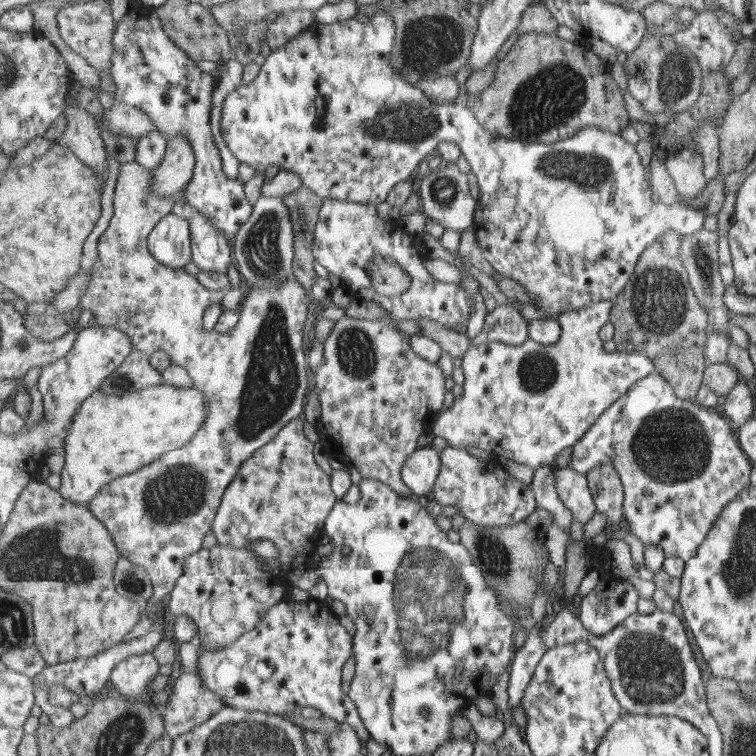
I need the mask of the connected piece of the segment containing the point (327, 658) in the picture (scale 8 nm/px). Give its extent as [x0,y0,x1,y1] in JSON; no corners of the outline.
[195,599,373,744]

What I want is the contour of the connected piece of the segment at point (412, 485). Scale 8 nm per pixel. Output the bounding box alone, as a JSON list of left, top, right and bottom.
[402,445,442,497]

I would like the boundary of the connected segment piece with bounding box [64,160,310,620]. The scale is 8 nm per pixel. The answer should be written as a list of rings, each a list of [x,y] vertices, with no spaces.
[[[136,160],[128,163],[123,163],[119,166],[118,178],[115,182],[114,194],[112,199],[112,216],[108,222],[107,227],[99,236],[96,243],[96,250],[98,254],[98,262],[89,264],[90,269],[90,287],[86,294],[83,295],[82,304],[76,310],[65,314],[65,321],[73,329],[83,331],[81,324],[78,324],[78,316],[82,310],[92,310],[96,314],[97,325],[114,325],[121,332],[125,331],[127,336],[134,342],[134,350],[140,350],[146,352],[148,355],[153,354],[158,348],[165,351],[169,358],[173,362],[184,366],[187,372],[192,376],[194,380],[194,386],[204,392],[206,396],[206,402],[208,402],[207,416],[202,427],[193,435],[193,438],[184,444],[181,448],[172,450],[166,455],[163,455],[160,459],[157,459],[154,463],[148,464],[147,466],[140,468],[137,472],[127,474],[119,477],[118,479],[112,480],[109,484],[103,488],[103,491],[99,491],[93,499],[90,500],[88,506],[94,512],[96,517],[106,525],[107,531],[114,538],[114,542],[117,545],[119,553],[122,557],[131,560],[133,564],[143,566],[150,576],[153,584],[153,597],[149,601],[143,603],[147,609],[151,610],[150,615],[157,618],[157,608],[163,604],[163,598],[167,594],[171,595],[174,591],[178,580],[184,575],[184,568],[186,565],[187,558],[200,552],[201,546],[203,546],[203,538],[207,536],[207,532],[212,531],[212,525],[214,524],[215,517],[218,515],[218,508],[222,503],[223,497],[226,495],[227,488],[230,487],[231,482],[235,476],[238,475],[239,469],[242,464],[249,460],[254,455],[255,451],[259,448],[270,443],[282,430],[286,424],[290,423],[290,420],[298,418],[303,414],[303,405],[307,402],[306,396],[309,388],[309,376],[307,376],[307,353],[305,353],[305,331],[307,330],[307,319],[309,312],[308,294],[306,288],[302,283],[295,277],[290,276],[279,288],[255,288],[249,289],[249,293],[244,299],[244,303],[241,308],[240,321],[237,323],[237,327],[229,333],[221,333],[216,329],[213,331],[205,332],[204,316],[205,314],[205,290],[208,290],[197,280],[195,275],[188,274],[183,268],[173,268],[166,264],[161,264],[151,253],[150,245],[148,240],[150,238],[151,231],[159,224],[159,221],[167,216],[173,206],[175,206],[175,200],[184,198],[185,191],[177,193],[177,195],[169,195],[169,197],[161,197],[157,193],[153,193],[153,178],[154,173],[145,168],[142,164],[139,164]]]

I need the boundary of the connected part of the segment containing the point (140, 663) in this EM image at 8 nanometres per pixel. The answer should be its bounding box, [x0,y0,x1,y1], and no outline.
[109,652,160,702]

